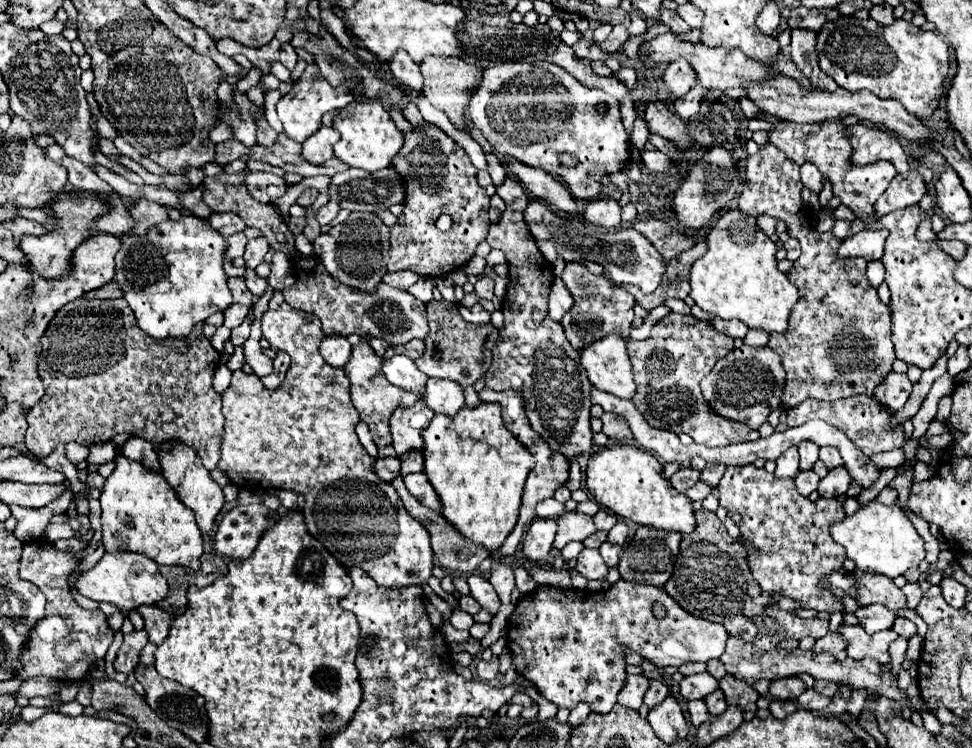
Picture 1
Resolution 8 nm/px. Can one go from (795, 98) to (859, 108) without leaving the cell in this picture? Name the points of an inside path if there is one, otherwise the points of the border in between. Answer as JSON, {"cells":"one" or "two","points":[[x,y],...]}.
{"cells":"one","points":[[805,101]]}

